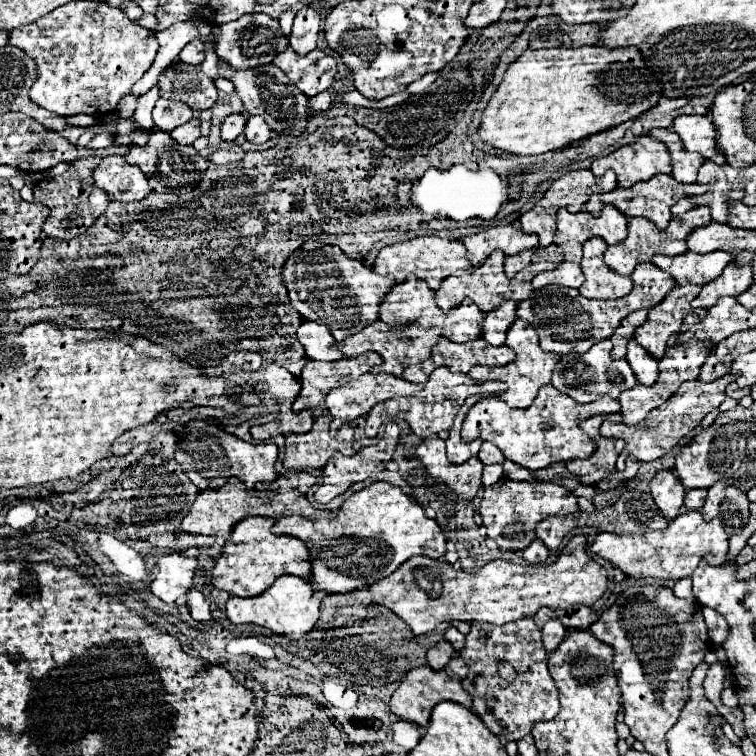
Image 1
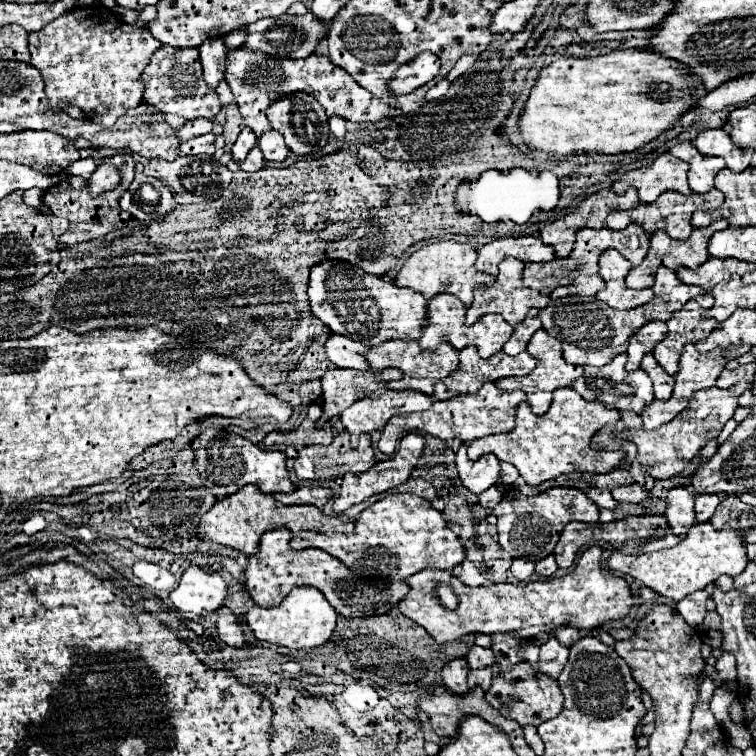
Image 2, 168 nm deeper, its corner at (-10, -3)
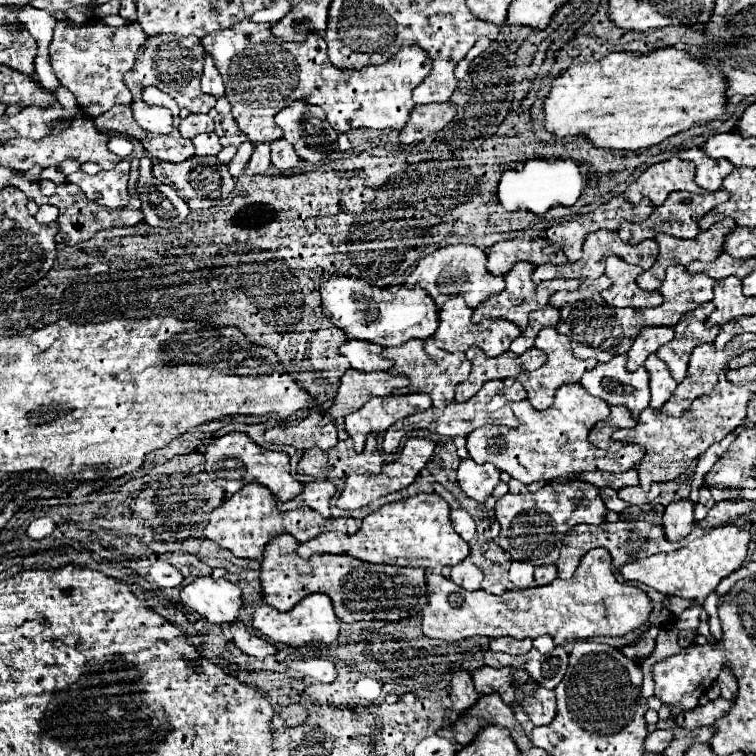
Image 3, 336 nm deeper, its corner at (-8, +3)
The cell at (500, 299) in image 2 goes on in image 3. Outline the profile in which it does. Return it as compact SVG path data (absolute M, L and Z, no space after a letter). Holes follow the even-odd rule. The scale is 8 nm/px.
M529 262L515 264L503 278L507 282L501 294L489 296L473 310L473 322L483 318L505 318L517 324L521 330L527 328L527 316L533 310L539 310L549 300L549 290L539 290L531 280L535 266Z

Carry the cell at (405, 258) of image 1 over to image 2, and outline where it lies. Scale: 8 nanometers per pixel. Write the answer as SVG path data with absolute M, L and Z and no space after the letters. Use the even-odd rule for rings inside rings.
M455 240L429 244L429 246L423 246L421 250L417 250L415 254L409 256L403 270L397 274L395 284L417 290L427 300L431 300L431 298L435 298L435 294L443 294L443 292L455 294L459 300L465 302L465 306L471 306L473 290L479 286L491 286L495 282L495 276L487 276L487 274L477 272L475 260L477 260L477 252L471 244L459 244Z

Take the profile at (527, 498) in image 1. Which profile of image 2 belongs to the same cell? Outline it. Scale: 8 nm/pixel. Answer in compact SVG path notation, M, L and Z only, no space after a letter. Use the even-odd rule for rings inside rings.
M549 488L537 496L523 496L517 490L509 490L505 498L495 506L493 514L497 516L499 544L511 558L545 558L553 554L553 548L559 540L561 530L569 522L599 522L599 506L595 506L585 492L579 488Z

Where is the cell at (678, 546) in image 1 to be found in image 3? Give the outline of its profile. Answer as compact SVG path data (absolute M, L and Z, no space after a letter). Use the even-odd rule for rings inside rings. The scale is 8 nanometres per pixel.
M725 524L725 526L717 526L711 532L707 532L705 536L689 542L687 546L669 552L669 554L655 554L655 556L647 556L643 560L631 562L631 564L623 564L621 566L621 576L625 580L637 580L641 584L647 584L651 588L655 588L661 594L667 596L679 596L679 598L695 598L699 602L705 600L705 596L709 592L715 590L715 586L729 576L731 572L735 572L737 568L741 568L745 564L747 558L747 544L749 544L749 532L743 528L737 528L733 524Z

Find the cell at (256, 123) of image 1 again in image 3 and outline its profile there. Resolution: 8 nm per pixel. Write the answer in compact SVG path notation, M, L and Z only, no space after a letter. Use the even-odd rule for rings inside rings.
M281 138L281 140L271 142L271 162L279 170L289 170L297 166L299 156L293 152L293 146L285 138Z

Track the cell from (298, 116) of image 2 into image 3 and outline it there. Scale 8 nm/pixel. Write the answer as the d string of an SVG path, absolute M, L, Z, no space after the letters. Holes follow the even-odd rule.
M297 100L275 116L275 124L283 130L283 138L293 144L301 160L319 162L335 150L337 132L327 122L325 110L315 104Z

